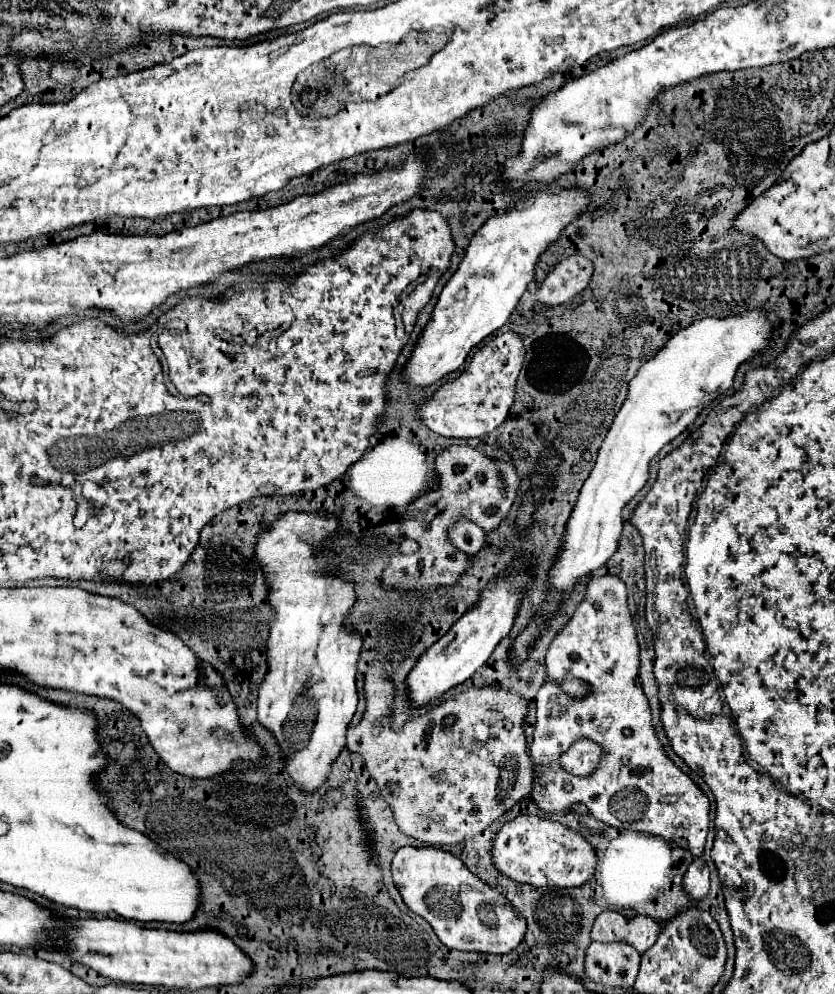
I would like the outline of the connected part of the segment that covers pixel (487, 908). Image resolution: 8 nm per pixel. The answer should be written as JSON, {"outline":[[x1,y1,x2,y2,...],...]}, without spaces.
{"outline":[[400,847,392,861,392,875,408,909,424,917,448,949,504,955,526,935,526,919,514,911,512,903,440,847]]}

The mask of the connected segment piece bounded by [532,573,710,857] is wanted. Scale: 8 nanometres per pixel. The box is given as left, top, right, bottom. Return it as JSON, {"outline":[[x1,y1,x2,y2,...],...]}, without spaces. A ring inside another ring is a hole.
{"outline":[[610,573,602,577,592,577,584,589,584,599,578,603,566,627,562,627,562,631,552,639,546,653,546,673,550,679,562,679,570,675,588,681,592,685,592,693,582,701,572,701,566,693,562,693,556,681,544,683,544,687,540,687,536,697,536,729,534,729,532,753,562,755,560,767,568,767,566,749,572,745,572,741,576,741,578,737,588,737,596,741,604,751,604,755,600,755,600,759,604,757,602,761,592,759,592,747,588,747,588,767,580,767,580,759,572,759,572,767,576,767,576,775,584,777,584,771,592,771,586,777,586,801,584,801,590,815,618,829,650,833,668,841,686,839,688,851,694,857,700,857,704,851,706,833,710,825,710,817,708,817,710,801,698,789,698,785,670,761,670,757,664,753,662,743,658,741,652,729,650,705,646,701,644,691,636,685,638,663,640,663,638,655,640,655,640,647,636,643,636,631,632,627,632,617,626,605,626,585,616,575],[620,727,630,727,632,733,626,737]]}

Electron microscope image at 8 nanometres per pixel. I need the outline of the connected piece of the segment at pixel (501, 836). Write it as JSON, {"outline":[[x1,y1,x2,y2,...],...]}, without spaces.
{"outline":[[514,817,492,837,492,865,516,883,532,887,582,887,594,877,596,849,574,829,544,817]]}

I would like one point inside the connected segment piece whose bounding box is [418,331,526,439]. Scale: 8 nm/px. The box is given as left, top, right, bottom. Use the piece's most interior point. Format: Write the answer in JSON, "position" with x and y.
{"position":[488,384]}

